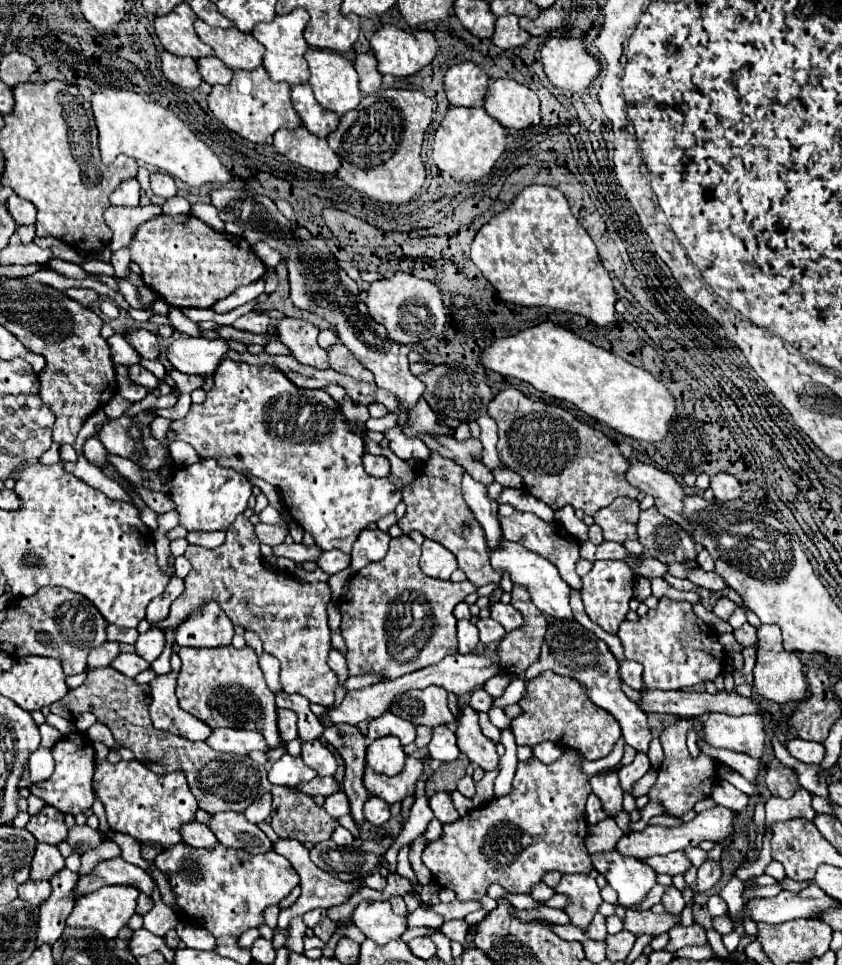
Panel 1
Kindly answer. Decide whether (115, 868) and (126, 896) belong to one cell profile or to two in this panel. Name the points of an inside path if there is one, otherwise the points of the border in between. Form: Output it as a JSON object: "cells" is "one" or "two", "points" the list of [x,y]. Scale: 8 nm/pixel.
{"cells":"two","points":[[78,897],[93,893],[94,891],[101,889],[102,887],[113,885],[136,886],[139,889],[139,892]]}

